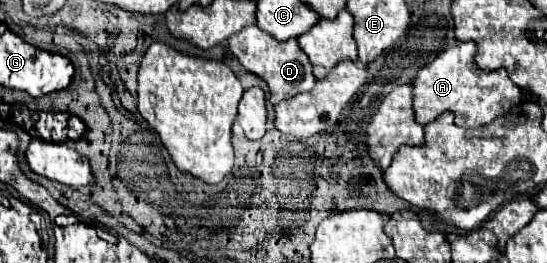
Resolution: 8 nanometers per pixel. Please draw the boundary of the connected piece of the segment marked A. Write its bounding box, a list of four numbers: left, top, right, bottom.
[414,42,522,128]

